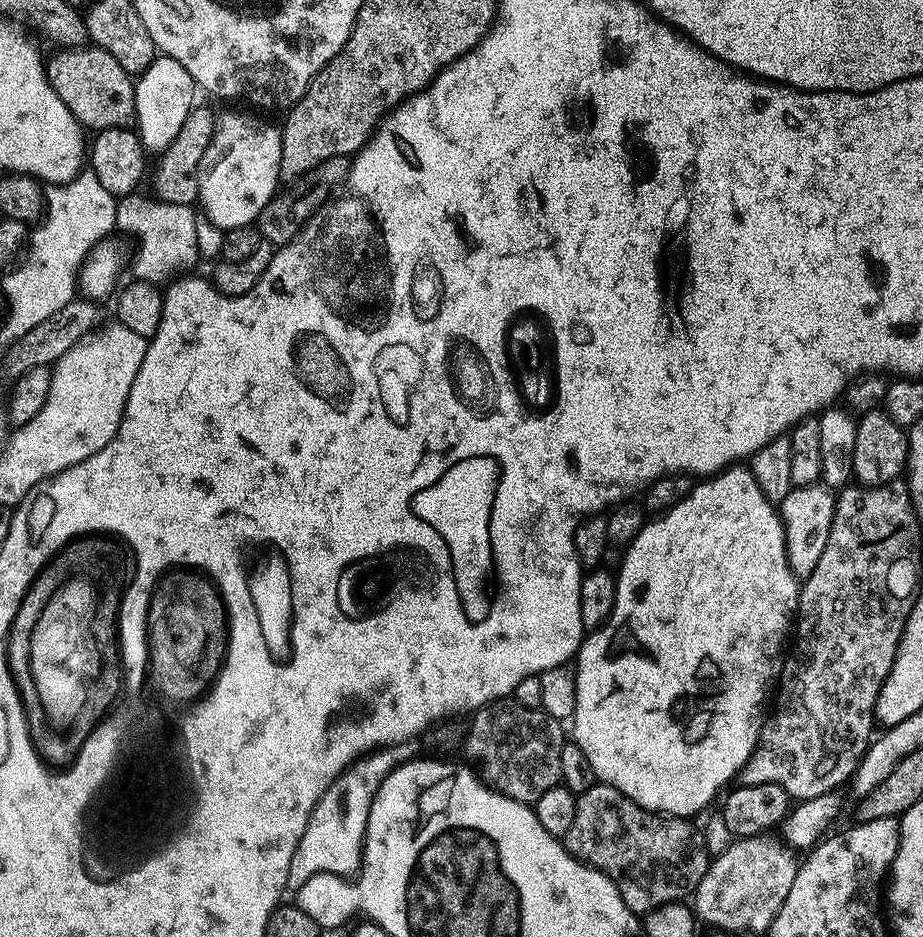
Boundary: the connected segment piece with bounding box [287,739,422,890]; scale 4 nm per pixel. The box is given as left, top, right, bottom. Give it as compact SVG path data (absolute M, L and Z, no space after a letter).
M415 739L377 748L353 760L346 769L347 774L337 776L332 781L331 790L320 793L304 833L292 856L288 858L289 889L298 890L320 872L335 872L338 876L347 877L359 869L372 799L393 769L406 760L419 757L421 752L421 745Z

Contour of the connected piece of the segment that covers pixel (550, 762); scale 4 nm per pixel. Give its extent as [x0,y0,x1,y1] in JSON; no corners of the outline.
[466,698,566,806]

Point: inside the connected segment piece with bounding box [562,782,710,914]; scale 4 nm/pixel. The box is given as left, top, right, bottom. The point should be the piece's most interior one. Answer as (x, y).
(657, 860)

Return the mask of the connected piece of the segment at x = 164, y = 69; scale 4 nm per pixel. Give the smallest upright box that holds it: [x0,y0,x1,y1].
[135,54,196,154]

